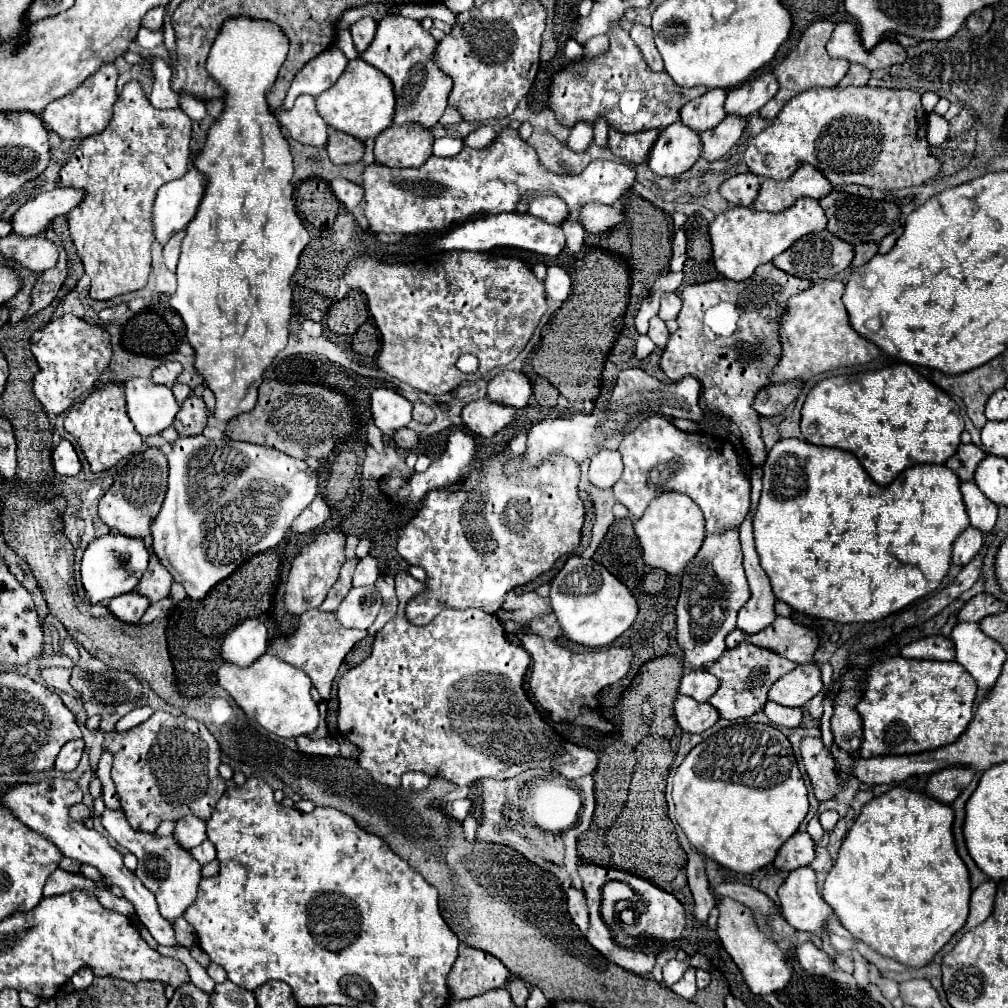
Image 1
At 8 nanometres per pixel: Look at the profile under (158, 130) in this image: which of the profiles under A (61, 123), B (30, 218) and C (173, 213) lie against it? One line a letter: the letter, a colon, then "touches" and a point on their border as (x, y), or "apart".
A: touches (106, 125)
B: touches (75, 189)
C: touches (155, 198)

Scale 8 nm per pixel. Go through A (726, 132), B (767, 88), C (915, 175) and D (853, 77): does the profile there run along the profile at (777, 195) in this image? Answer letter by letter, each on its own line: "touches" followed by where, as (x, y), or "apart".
A: apart
B: apart
C: touches (797, 169)
D: apart

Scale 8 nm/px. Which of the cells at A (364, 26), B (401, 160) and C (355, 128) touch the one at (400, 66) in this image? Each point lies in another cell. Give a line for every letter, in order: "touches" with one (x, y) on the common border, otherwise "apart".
A: touches (371, 40)
B: touches (414, 122)
C: touches (388, 78)

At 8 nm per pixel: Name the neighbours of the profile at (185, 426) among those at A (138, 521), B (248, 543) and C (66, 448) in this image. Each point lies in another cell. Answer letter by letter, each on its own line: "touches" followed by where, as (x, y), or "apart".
A: apart
B: touches (191, 436)
C: apart

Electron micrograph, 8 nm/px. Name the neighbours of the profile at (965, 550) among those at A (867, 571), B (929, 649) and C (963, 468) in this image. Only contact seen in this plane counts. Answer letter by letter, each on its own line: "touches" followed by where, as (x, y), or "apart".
A: touches (953, 542)
B: apart
C: apart

